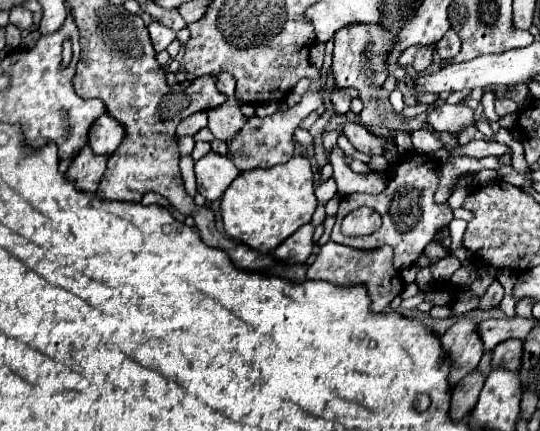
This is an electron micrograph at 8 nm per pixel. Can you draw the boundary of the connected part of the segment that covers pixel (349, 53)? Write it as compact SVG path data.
M352 24L352 26L338 30L334 36L334 62L332 62L334 86L336 88L354 88L358 91L359 98L364 104L359 118L364 124L412 132L412 130L424 128L428 112L420 114L414 120L408 120L408 124L406 124L392 112L388 92L382 90L382 84L386 80L386 52L394 46L394 36L396 36L394 32L388 32L378 24Z

